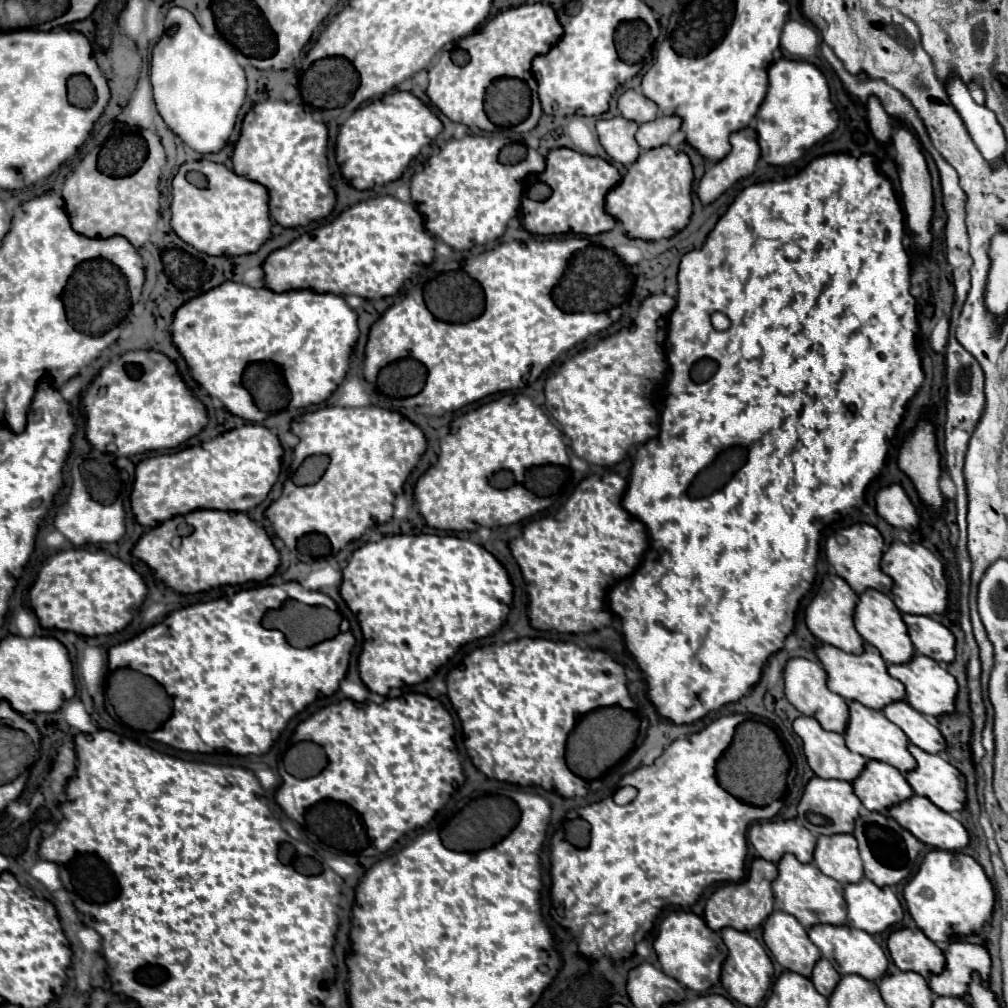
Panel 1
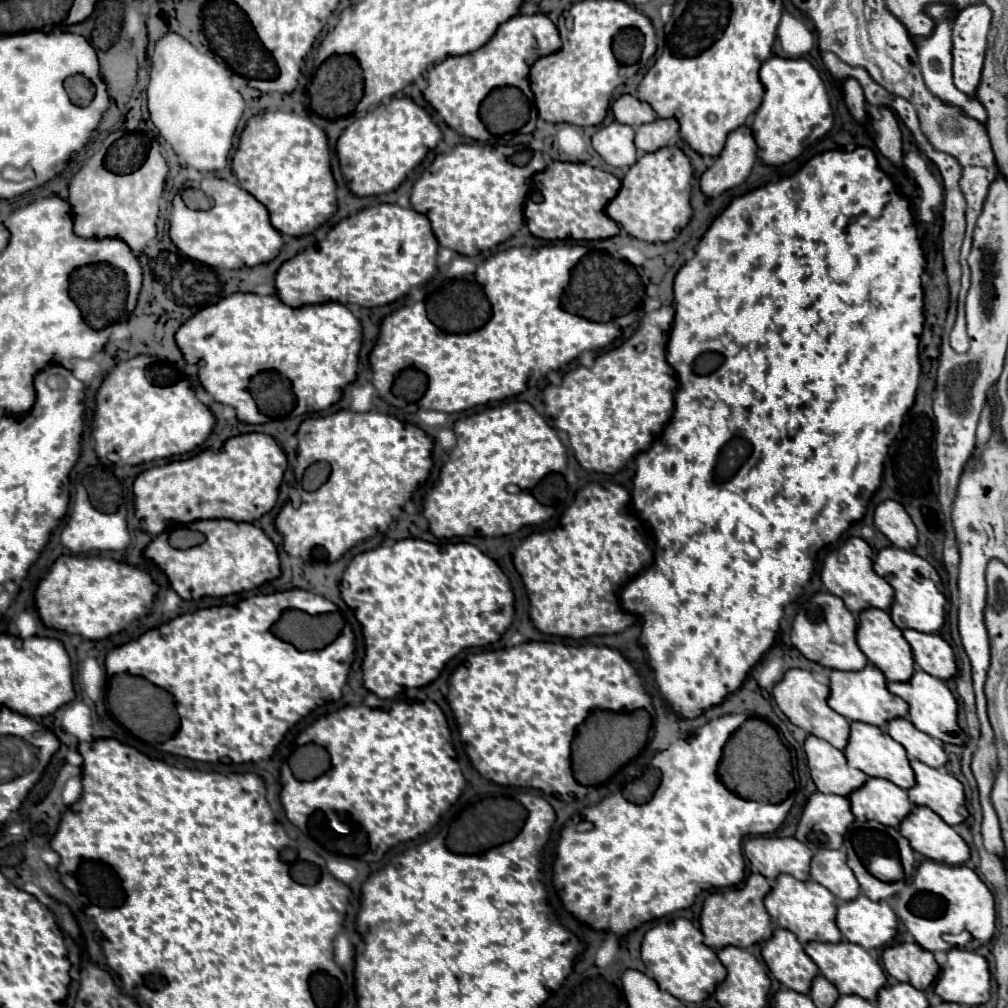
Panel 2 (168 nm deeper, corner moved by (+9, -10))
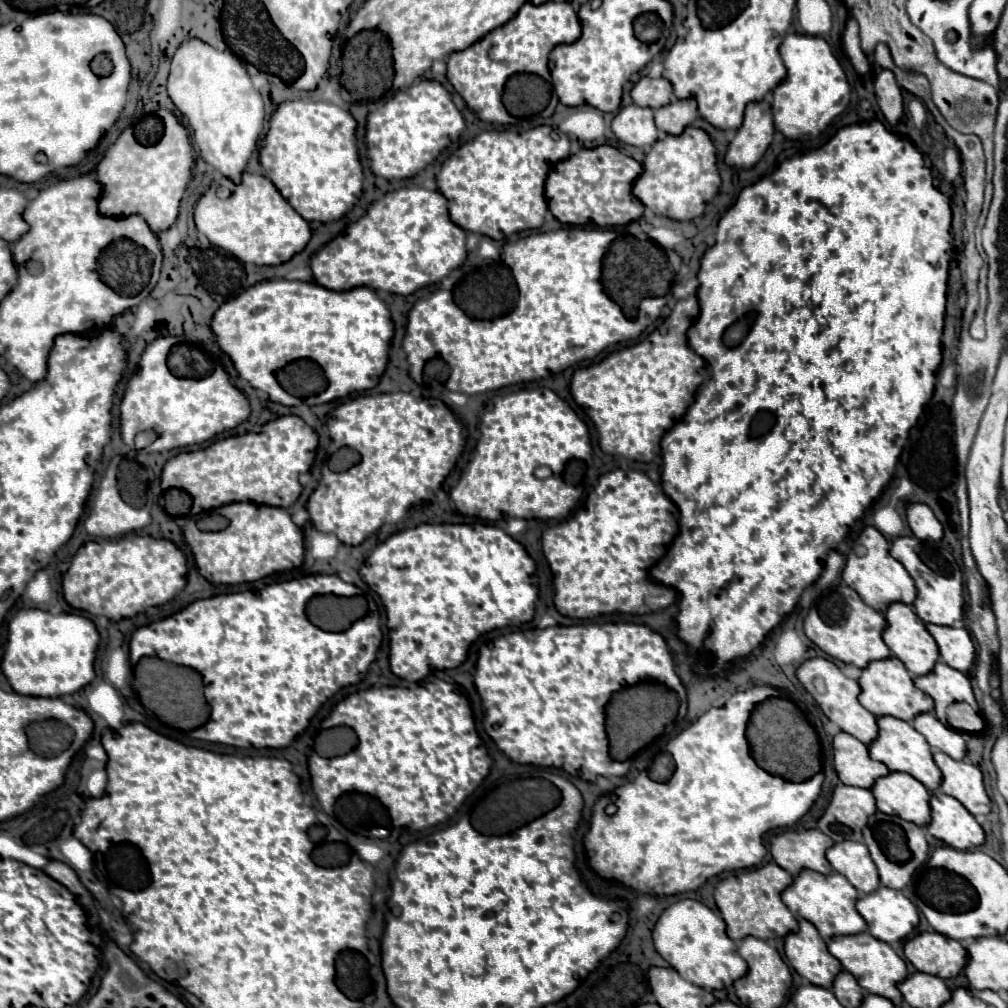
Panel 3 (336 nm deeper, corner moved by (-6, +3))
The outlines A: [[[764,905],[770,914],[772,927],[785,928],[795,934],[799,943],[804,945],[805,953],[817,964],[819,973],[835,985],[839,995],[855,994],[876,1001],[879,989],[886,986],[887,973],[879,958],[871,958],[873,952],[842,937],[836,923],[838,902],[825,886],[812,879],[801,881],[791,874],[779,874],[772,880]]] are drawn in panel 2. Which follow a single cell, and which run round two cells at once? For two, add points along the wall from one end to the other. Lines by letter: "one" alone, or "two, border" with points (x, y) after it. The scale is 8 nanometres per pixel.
A: two, border (843, 938), (836, 942), (812, 940), (803, 944)

